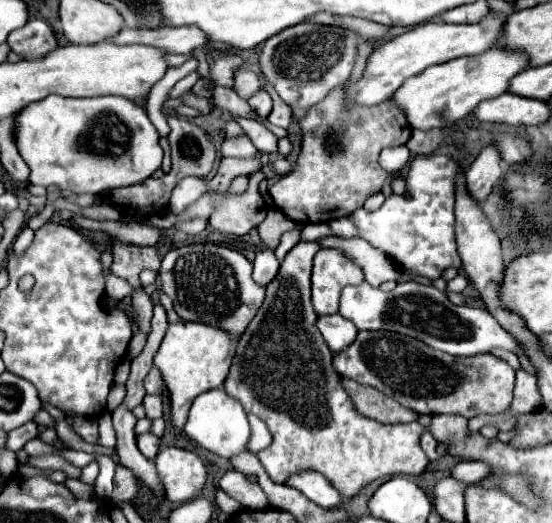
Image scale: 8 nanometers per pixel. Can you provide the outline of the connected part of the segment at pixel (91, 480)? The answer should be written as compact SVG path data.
M91 461L89 465L85 465L85 467L81 469L81 477L79 477L79 479L81 479L83 483L87 483L87 485L95 485L97 475L99 475L99 467L97 467L95 461Z

